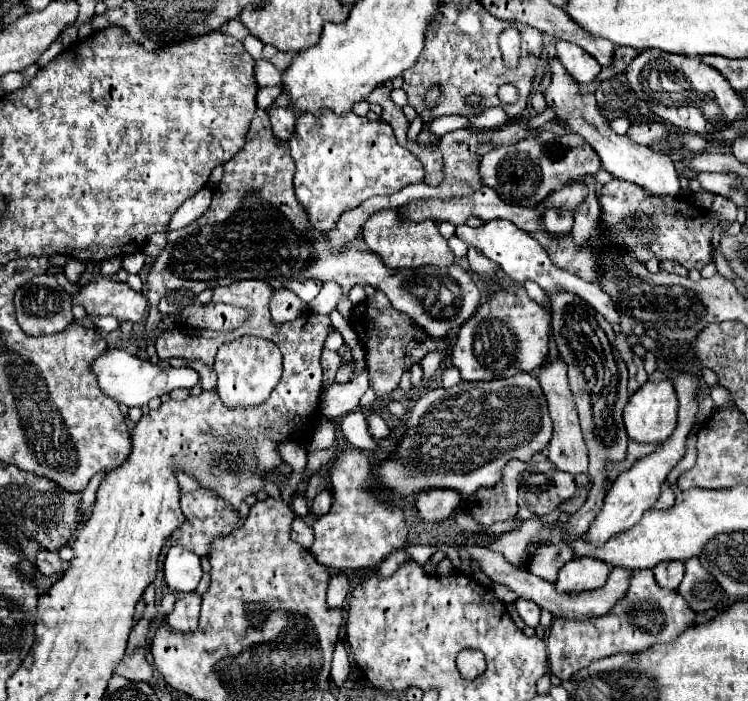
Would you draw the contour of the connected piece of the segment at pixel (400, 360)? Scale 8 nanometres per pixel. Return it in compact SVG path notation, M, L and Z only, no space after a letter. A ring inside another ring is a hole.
M375 292L373 298L367 298L365 302L354 306L351 324L359 336L359 342L363 342L363 350L369 364L369 380L379 398L389 396L391 390L397 388L403 370L409 370L413 364L419 364L427 352L445 346L443 340L431 340L421 326L417 326L407 314L395 310L391 302L379 292Z

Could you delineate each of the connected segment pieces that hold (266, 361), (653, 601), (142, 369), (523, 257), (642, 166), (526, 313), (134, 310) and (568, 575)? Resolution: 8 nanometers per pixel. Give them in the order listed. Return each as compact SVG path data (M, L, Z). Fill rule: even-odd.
M243 336L239 340L225 342L219 348L213 366L217 372L217 394L225 406L259 406L259 402L269 398L281 378L281 352L265 338Z
M635 570L629 582L627 596L613 606L613 612L591 618L585 622L555 618L547 638L548 660L551 672L561 680L569 680L575 672L591 664L593 660L607 658L619 652L643 652L659 642L671 642L695 624L697 614L685 602L685 598L669 588L661 588L655 582L651 570Z
M109 348L101 356L97 356L91 364L91 372L95 374L99 388L119 404L125 406L145 406L151 398L169 394L173 388L193 388L199 382L199 374L193 368L169 368L161 370L157 364L149 360L141 360L129 354L123 348Z
M489 220L479 228L471 228L467 224L457 226L455 232L461 240L465 240L467 244L475 246L477 250L481 250L489 260L493 260L495 264L501 266L501 270L515 282L527 282L533 280L537 282L543 292L553 294L553 292L571 292L579 298L583 298L591 308L595 308L603 318L607 318L607 322L619 322L619 314L611 302L611 298L593 282L587 282L575 274L571 274L569 270L563 270L559 266L555 266L547 254L547 250L527 232L519 230L513 222L509 220Z
M557 58L549 60L547 66L549 64L551 64L551 86L545 92L547 104L555 106L557 116L563 118L573 132L581 134L597 150L603 168L607 172L611 172L615 178L637 184L655 196L679 196L681 184L679 184L679 172L675 170L673 160L665 154L651 152L647 146L633 142L629 136L613 134L607 128L607 118L603 118L601 110L597 108L595 96L593 94L579 94L573 78L569 78L569 74L565 74L565 68L561 66L561 62L557 62Z
M507 286L505 290L489 296L465 326L461 326L449 360L459 368L461 378L469 382L507 378L519 370L535 372L549 352L549 322L549 312L529 298L523 286Z
M97 278L81 286L75 296L71 296L73 306L85 308L91 316L115 316L117 320L141 322L145 316L145 296L131 290L123 282L109 278Z
M573 558L561 570L555 582L559 592L583 592L601 588L607 582L609 566L597 558Z

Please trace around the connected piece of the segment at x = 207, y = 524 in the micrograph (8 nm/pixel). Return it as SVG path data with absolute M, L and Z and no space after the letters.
M177 472L177 480L183 490L181 492L181 508L183 508L183 514L187 516L187 524L181 526L181 530L175 530L175 534L171 536L171 542L179 544L187 550L193 550L197 556L205 556L213 538L217 538L221 534L229 534L233 528L241 526L239 514L215 492L201 488L195 478L185 476L185 472Z

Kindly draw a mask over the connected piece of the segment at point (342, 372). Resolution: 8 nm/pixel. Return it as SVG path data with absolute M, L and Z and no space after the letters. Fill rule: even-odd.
M355 362L341 364L337 374L335 374L335 382L349 382L353 378L353 370L355 370Z

